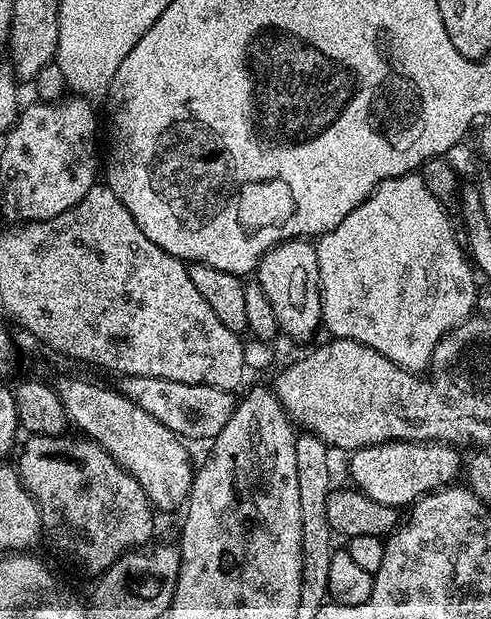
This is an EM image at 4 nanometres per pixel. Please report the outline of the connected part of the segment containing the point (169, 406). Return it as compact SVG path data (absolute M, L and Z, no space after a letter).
M126 374L116 379L115 389L131 400L147 416L155 416L163 428L171 428L177 437L190 443L212 440L223 432L223 424L231 420L233 409L238 404L234 391L207 384L179 384L175 380L163 380L155 376L131 376Z

